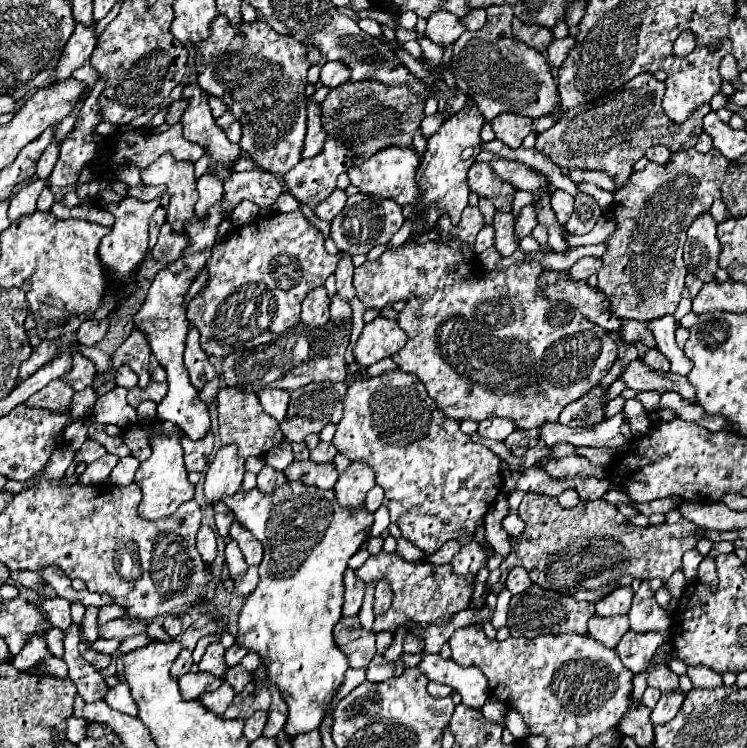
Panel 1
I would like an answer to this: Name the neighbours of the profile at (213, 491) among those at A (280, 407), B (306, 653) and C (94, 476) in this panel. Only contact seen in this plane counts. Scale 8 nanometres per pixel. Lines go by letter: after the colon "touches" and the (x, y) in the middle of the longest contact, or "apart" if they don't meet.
A: apart
B: touches (230, 494)
C: apart

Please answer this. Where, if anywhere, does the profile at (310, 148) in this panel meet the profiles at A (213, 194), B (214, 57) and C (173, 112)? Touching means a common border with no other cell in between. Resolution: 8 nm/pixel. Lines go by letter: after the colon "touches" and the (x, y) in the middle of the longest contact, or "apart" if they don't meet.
A: apart
B: touches (305, 132)
C: apart

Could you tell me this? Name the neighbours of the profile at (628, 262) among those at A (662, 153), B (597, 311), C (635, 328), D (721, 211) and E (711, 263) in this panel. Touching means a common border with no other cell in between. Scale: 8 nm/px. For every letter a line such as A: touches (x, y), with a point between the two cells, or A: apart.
A: touches (661, 163)
B: touches (609, 302)
C: touches (634, 319)
D: touches (713, 202)
E: touches (686, 237)

